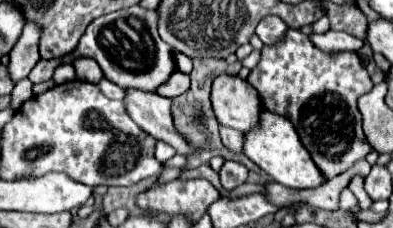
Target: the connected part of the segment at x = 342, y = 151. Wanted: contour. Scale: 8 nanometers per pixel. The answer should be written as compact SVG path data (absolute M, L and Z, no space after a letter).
M288 30L282 42L262 48L262 58L250 72L248 82L258 90L266 110L286 116L294 124L302 144L310 150L312 160L326 178L348 170L370 152L356 102L374 84L354 52L330 56L318 50L300 30Z

